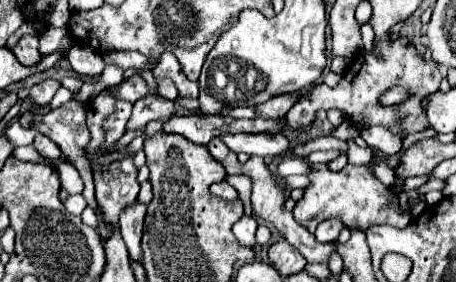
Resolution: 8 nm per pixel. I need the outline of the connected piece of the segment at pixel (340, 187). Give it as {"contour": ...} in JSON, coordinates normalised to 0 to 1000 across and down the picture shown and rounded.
{"contour":[[[678,578],[678,656],[669,663],[664,699],[651,713],[643,762],[647,784],[691,826],[691,805],[726,770],[743,770],[761,805],[805,819],[818,798],[857,798],[884,812],[901,791],[901,759],[884,755],[873,699],[849,670],[818,613],[809,585],[796,592],[757,592],[748,606],[726,606],[717,578]]]}

